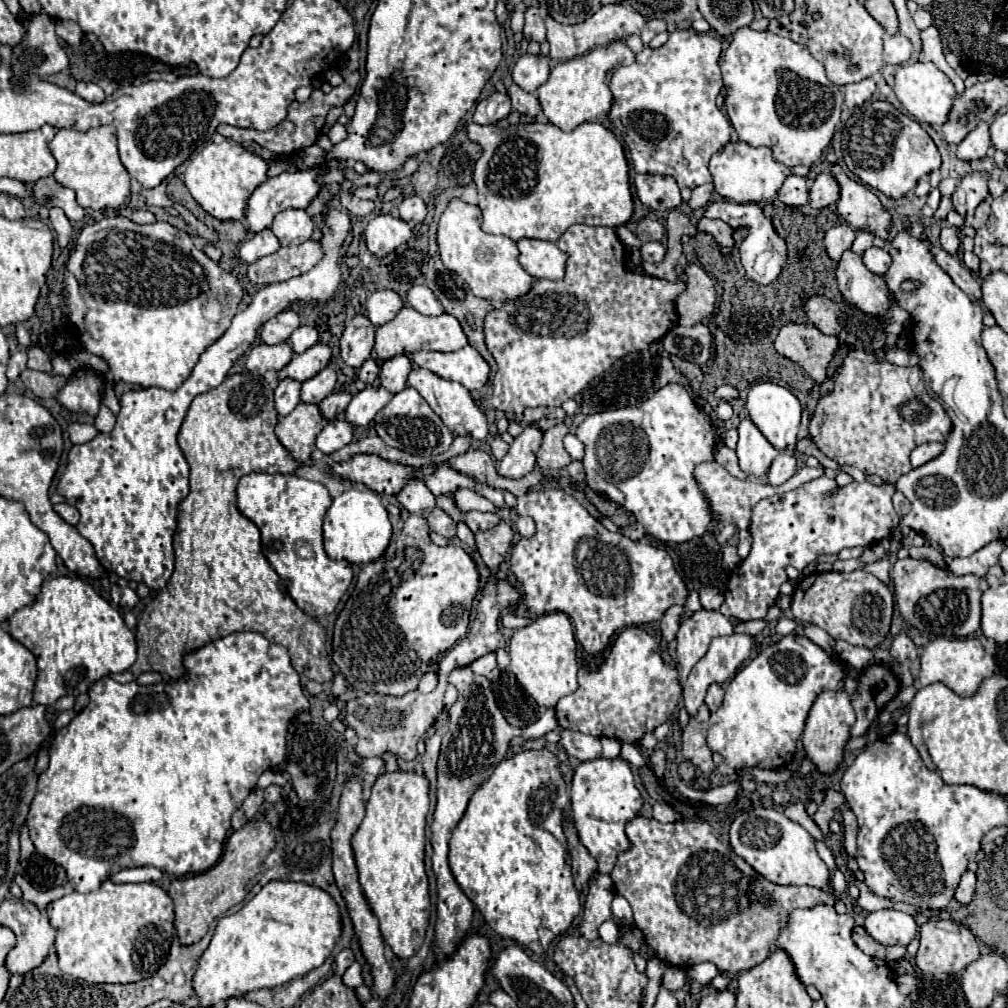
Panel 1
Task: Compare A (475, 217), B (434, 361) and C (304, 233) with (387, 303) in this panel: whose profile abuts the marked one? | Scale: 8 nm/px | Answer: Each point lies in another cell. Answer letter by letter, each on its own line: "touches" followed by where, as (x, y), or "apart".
A: apart
B: apart
C: apart

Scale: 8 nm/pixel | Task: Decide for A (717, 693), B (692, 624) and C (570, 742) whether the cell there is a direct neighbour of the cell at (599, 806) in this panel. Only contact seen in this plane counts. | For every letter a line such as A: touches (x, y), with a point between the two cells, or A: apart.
A: apart
B: apart
C: touches (590, 759)

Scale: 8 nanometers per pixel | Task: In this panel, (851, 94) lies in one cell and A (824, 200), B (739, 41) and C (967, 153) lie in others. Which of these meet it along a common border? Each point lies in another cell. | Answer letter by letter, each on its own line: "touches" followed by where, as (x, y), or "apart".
A: apart
B: touches (844, 99)
C: apart

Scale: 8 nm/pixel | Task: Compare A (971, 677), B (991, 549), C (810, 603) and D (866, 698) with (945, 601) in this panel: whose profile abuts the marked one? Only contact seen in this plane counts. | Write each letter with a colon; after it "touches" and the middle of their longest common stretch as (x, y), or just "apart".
A: touches (952, 637)
B: touches (964, 574)
C: touches (892, 595)
D: apart

